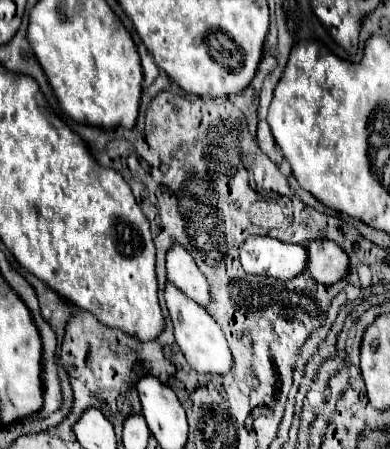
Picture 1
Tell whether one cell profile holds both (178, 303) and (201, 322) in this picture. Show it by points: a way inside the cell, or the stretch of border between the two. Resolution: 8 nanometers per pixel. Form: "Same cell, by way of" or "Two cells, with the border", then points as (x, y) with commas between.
Same cell, by way of (189, 312)

